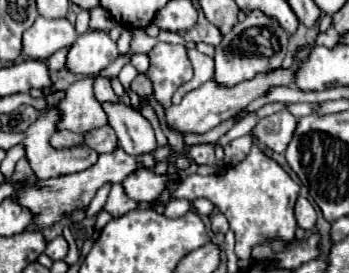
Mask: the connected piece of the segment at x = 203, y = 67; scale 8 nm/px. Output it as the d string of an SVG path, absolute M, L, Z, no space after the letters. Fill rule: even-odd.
M187 50L187 56L189 56L189 60L193 64L193 78L187 84L179 86L179 90L173 96L173 104L179 104L187 92L199 88L203 82L213 78L213 58L197 52L197 50Z

